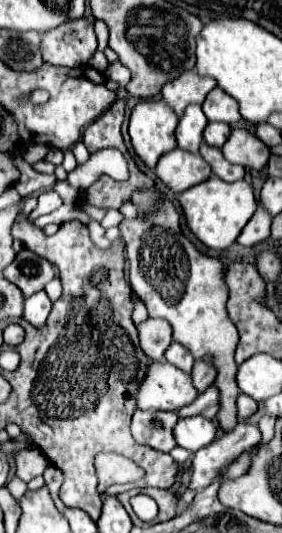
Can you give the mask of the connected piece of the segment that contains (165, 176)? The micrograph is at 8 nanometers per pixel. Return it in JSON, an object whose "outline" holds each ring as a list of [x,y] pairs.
{"outline":[[[173,149],[161,155],[157,167],[157,177],[177,195],[185,189],[205,181],[211,177],[211,167],[195,153],[187,153],[183,149]]]}

